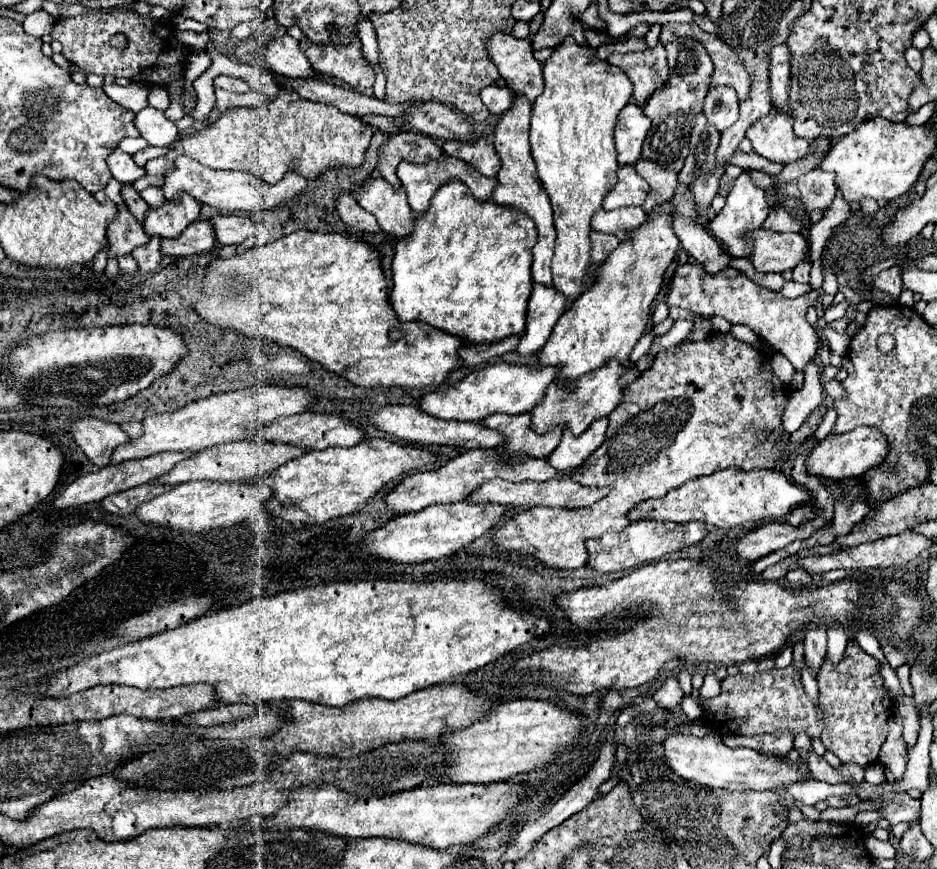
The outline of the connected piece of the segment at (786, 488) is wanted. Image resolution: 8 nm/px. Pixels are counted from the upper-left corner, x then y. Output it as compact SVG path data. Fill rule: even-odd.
M726 468L716 474L696 478L680 488L670 490L664 498L650 498L640 502L628 514L630 522L636 520L670 520L670 522L706 522L716 528L738 528L758 524L762 520L776 520L786 516L792 508L808 502L808 492L794 484L780 470L742 470L742 468Z

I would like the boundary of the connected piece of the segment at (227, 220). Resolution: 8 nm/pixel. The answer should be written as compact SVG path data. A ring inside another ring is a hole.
M212 216L210 222L214 226L216 240L226 246L240 244L256 232L256 224L246 216Z

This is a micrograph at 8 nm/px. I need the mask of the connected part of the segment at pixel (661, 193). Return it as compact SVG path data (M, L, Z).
M640 158L634 168L650 184L650 192L648 192L644 204L642 204L644 212L652 212L654 206L672 200L672 196L676 192L676 184L678 184L676 172L660 168L652 160L644 160L644 158Z

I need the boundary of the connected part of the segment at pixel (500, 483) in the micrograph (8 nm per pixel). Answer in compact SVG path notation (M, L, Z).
M492 478L484 482L468 500L472 502L496 502L496 504L508 504L508 506L562 506L562 508L578 508L578 506L590 506L604 498L610 492L610 488L588 488L572 478L560 478L560 480L548 480L548 482L508 482L502 478Z

